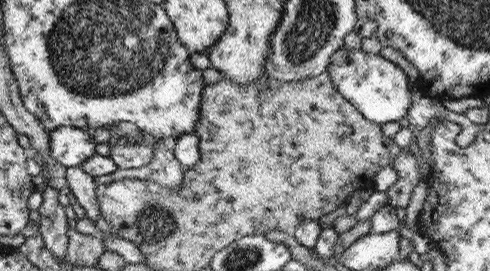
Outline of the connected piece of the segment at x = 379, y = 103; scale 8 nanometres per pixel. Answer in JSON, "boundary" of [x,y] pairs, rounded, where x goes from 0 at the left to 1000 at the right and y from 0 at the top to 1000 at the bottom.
{"boundary":[[[700,159],[678,192],[665,266],[673,277],[678,321],[698,351],[698,362],[720,387],[745,446],[771,465],[827,435],[833,395],[851,351],[851,328],[837,310],[808,236],[773,199],[741,192],[737,177],[710,185]]]}

